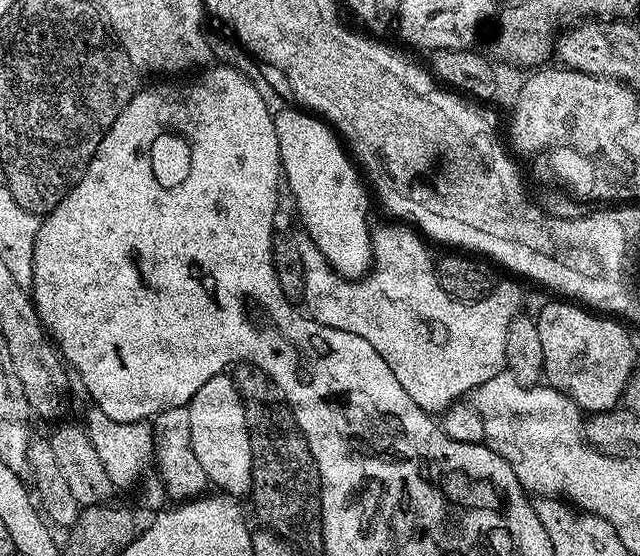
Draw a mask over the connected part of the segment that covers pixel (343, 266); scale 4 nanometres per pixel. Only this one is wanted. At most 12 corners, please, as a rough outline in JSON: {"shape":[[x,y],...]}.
{"shape":[[308,110],[273,116],[308,238],[346,279],[373,265],[370,192]]}

